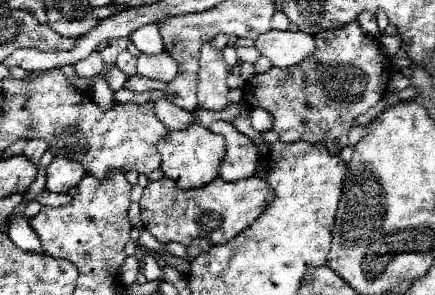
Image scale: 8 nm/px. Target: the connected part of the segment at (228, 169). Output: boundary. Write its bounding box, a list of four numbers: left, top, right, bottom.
[209,122,259,182]

